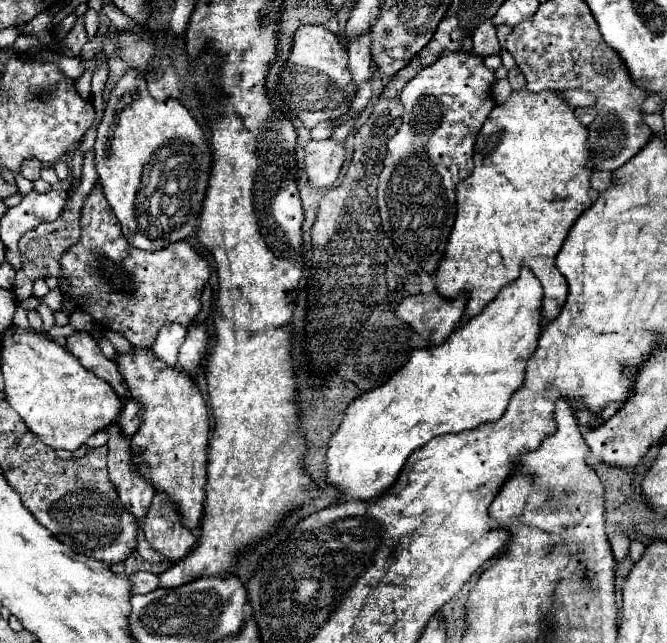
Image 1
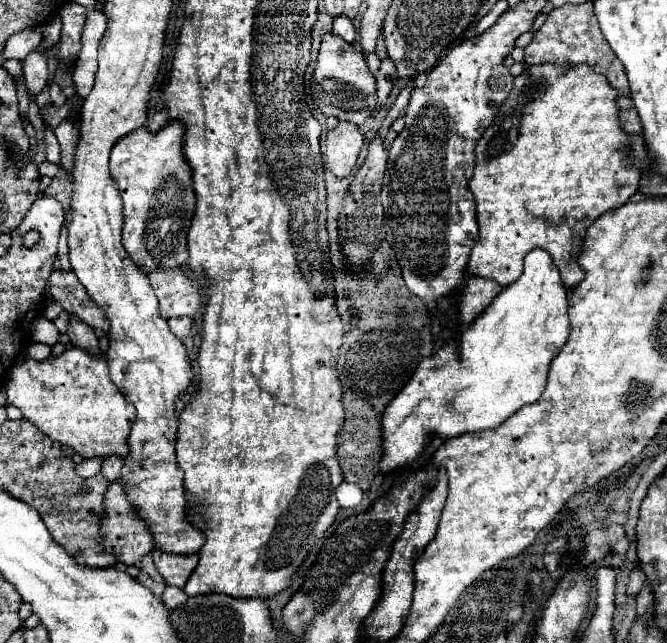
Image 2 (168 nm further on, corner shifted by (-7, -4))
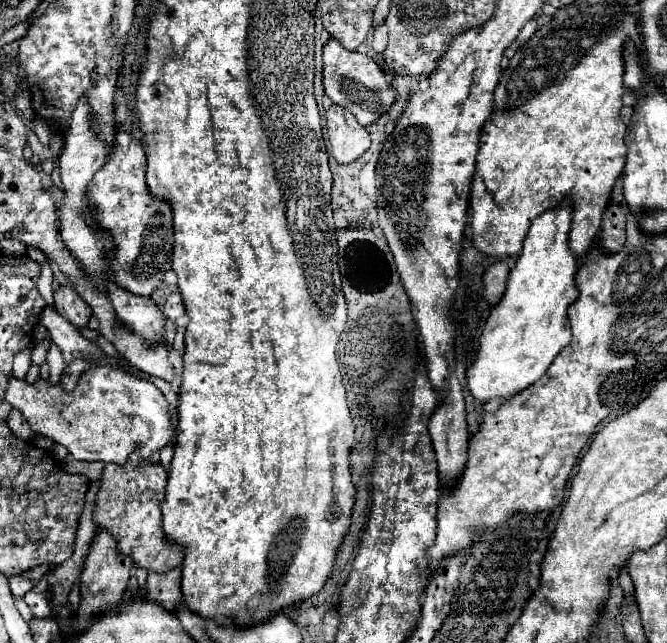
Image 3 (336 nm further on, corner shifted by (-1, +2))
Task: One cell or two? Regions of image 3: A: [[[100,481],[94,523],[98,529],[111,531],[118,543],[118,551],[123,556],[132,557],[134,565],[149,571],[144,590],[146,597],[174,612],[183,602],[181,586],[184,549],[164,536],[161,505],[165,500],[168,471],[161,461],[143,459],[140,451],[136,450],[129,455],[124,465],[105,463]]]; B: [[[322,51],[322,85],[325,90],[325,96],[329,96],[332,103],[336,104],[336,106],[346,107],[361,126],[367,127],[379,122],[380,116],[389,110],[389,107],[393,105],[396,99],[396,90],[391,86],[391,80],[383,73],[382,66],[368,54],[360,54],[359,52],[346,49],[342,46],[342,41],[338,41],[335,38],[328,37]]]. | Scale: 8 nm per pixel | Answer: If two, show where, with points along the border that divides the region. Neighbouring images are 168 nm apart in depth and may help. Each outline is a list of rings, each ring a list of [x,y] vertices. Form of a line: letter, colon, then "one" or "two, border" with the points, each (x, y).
A: two, border (181, 565), (176, 565), (163, 572), (149, 571)
B: one

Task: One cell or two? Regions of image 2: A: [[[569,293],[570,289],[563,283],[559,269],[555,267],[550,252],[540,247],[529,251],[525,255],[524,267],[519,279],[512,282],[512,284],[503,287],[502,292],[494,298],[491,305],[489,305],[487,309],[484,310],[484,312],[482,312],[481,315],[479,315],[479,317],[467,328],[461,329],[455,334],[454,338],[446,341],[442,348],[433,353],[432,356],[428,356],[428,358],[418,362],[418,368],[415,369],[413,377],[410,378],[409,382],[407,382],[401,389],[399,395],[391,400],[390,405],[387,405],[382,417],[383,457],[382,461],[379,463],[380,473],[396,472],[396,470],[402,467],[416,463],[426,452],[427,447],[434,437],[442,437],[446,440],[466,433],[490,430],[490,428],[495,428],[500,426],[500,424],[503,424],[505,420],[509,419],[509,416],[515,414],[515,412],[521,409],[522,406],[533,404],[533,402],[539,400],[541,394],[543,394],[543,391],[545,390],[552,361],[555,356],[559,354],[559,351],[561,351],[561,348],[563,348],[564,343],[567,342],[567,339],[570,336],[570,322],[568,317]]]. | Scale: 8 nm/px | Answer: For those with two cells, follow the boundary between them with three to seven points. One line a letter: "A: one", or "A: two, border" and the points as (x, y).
A: one

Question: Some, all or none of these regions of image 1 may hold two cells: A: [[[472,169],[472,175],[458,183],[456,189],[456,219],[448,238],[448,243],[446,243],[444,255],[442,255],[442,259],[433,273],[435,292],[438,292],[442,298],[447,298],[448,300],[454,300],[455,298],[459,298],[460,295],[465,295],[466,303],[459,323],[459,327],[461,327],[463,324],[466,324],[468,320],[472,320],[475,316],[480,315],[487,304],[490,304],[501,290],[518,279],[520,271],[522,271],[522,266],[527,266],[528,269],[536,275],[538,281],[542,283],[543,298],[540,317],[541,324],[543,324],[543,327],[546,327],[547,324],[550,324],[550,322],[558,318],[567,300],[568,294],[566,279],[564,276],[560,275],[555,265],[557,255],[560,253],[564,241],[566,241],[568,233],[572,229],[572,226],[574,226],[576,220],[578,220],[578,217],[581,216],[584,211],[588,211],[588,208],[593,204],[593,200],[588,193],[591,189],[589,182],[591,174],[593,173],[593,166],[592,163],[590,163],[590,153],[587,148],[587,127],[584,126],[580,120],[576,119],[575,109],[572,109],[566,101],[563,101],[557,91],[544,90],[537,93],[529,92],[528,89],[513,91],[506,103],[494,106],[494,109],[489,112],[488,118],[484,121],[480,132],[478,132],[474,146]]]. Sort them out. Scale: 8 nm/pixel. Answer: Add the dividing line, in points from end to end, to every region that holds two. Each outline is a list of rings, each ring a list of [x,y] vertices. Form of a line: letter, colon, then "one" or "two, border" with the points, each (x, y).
A: one

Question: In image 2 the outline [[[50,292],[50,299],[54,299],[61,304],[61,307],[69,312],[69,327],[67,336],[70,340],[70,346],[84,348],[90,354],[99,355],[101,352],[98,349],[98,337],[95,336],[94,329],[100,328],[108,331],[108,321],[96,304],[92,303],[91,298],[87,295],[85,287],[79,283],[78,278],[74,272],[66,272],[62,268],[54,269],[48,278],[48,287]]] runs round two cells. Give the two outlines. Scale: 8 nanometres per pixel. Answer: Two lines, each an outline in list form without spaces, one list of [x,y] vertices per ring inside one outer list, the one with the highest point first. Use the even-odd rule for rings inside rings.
[[[62,268],[54,269],[48,278],[50,299],[61,304],[69,313],[76,313],[79,318],[86,321],[93,329],[108,331],[108,321],[96,304],[92,303],[85,287],[79,283],[74,272],[66,272]]]
[[[76,313],[69,314],[69,327],[67,336],[70,340],[70,346],[84,348],[90,354],[99,355],[101,352],[98,349],[98,337],[95,336],[94,329],[91,325],[86,324],[86,321],[79,318]]]

